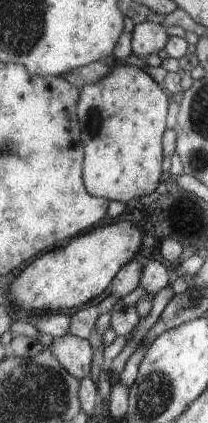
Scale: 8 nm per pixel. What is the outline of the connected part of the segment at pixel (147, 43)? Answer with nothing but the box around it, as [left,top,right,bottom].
[131,22,170,59]

